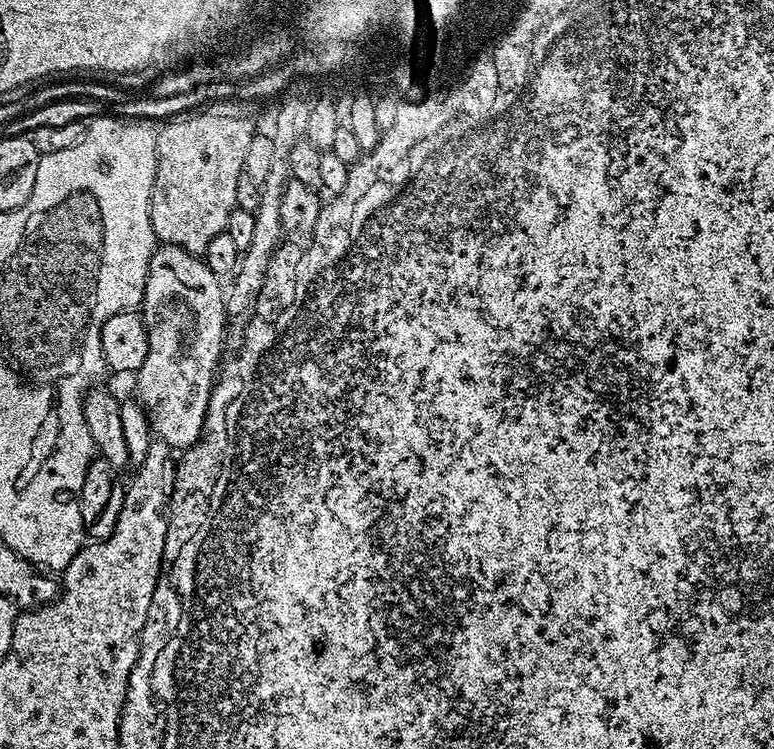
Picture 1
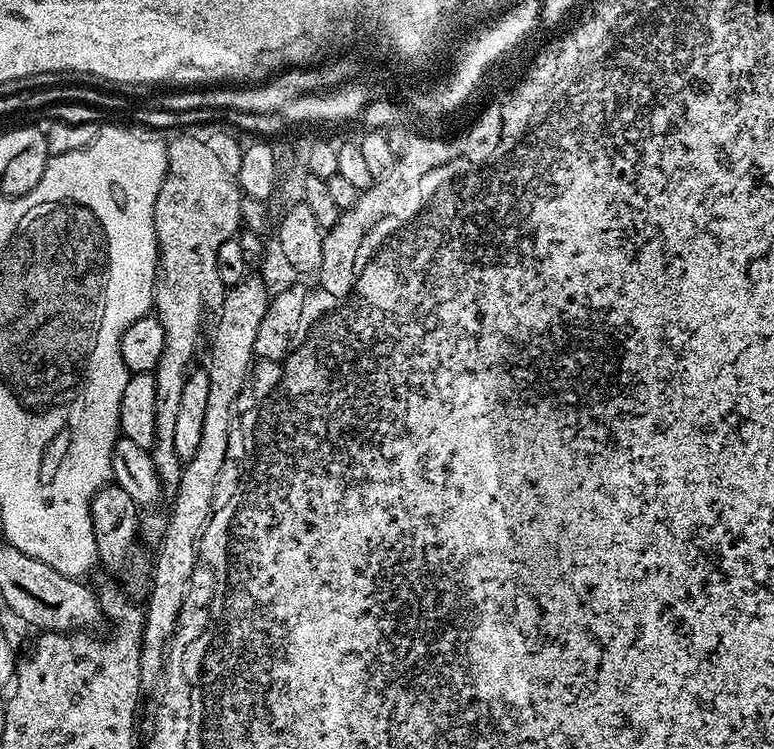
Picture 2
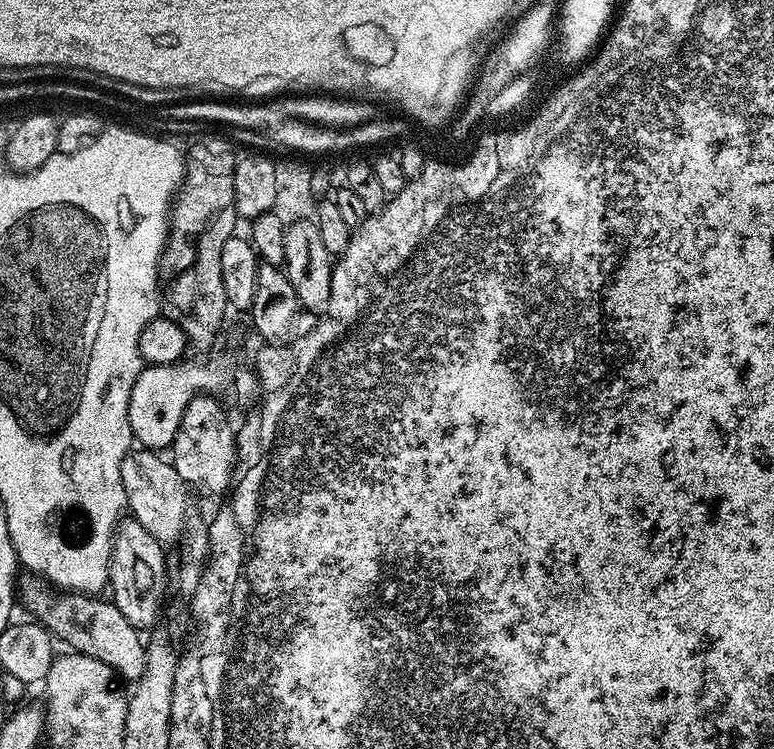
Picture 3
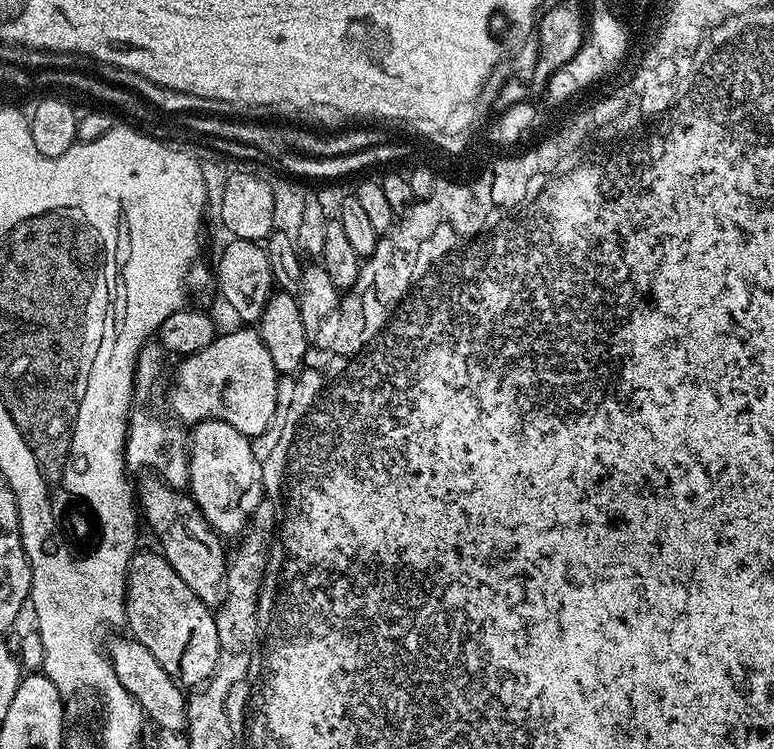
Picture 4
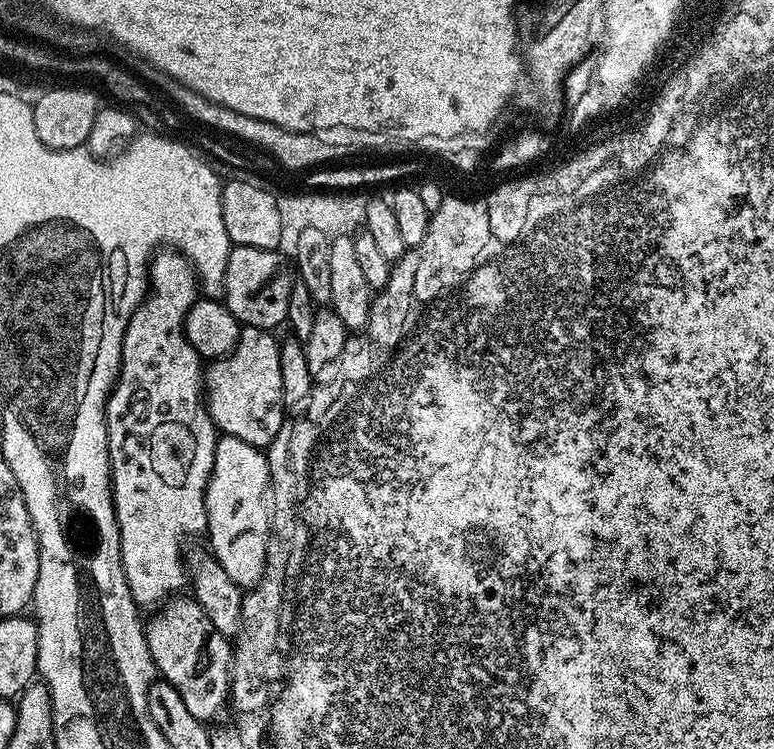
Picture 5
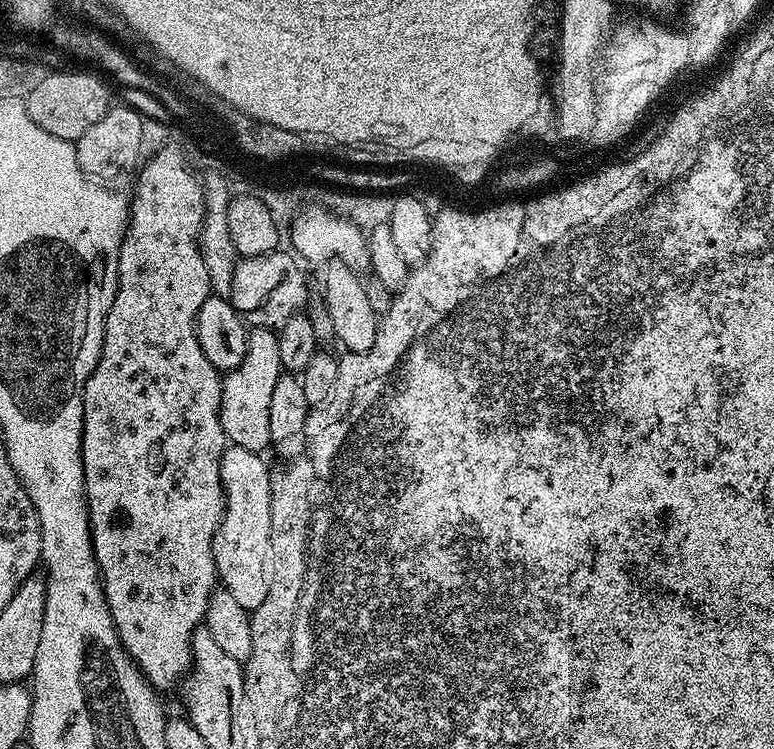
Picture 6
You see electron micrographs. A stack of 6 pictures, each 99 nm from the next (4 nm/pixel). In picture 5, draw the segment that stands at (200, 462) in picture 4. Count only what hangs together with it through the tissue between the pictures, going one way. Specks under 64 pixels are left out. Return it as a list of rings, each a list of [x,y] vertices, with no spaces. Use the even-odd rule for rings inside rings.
[[[221,435],[216,441],[214,466],[206,486],[204,501],[208,515],[210,551],[222,570],[239,584],[251,590],[265,579],[264,563],[270,560],[270,477],[268,458],[261,449],[242,442],[242,438]]]

